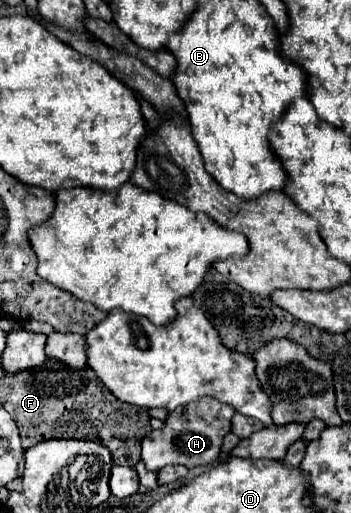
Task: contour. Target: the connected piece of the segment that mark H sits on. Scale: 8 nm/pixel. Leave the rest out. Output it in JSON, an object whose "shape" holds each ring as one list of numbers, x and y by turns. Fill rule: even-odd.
{"shape":[[200,399,190,405,190,411,172,411,166,419,164,429,150,431,142,439,142,461,150,471,160,471,166,465,184,465,188,469,208,465,220,455,224,435,230,431,234,409,216,399]]}

